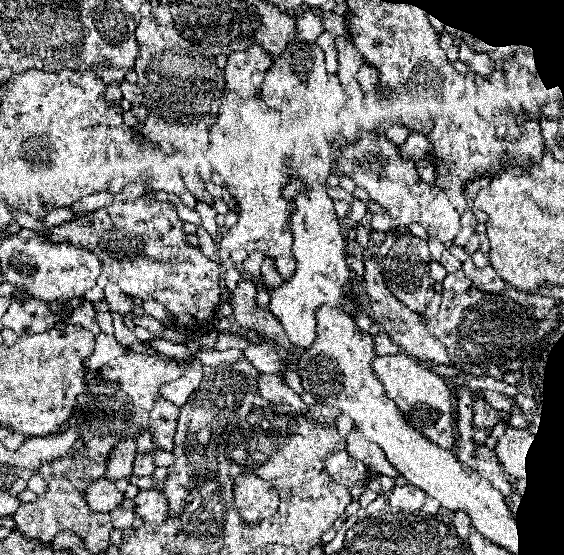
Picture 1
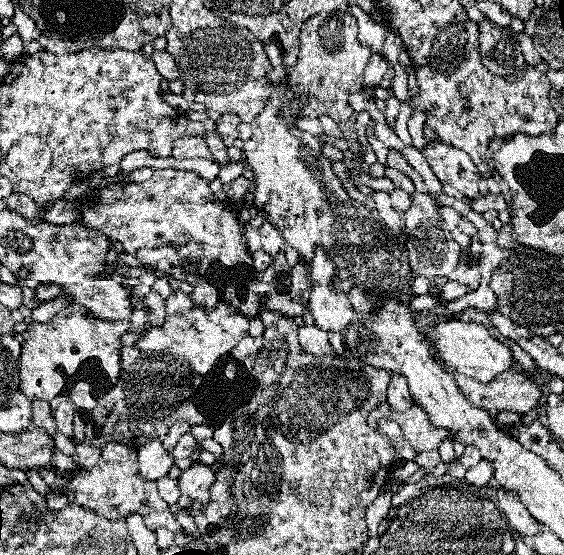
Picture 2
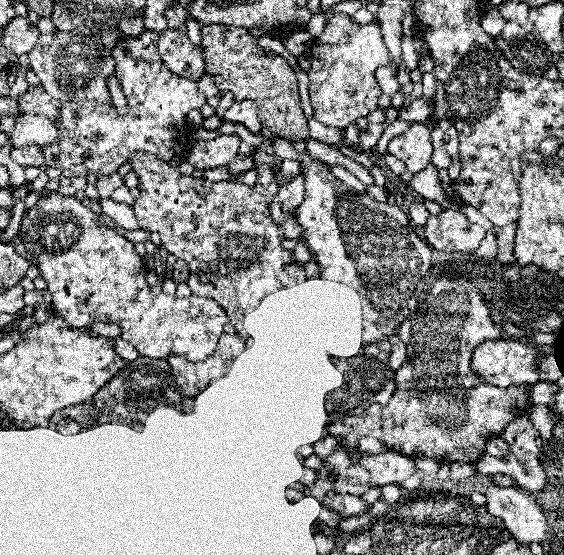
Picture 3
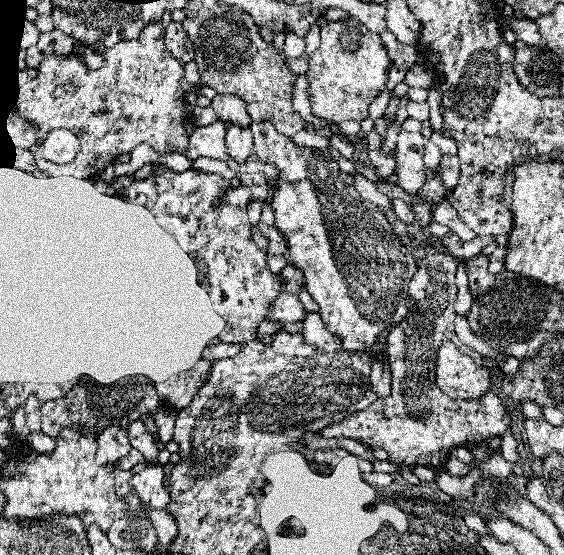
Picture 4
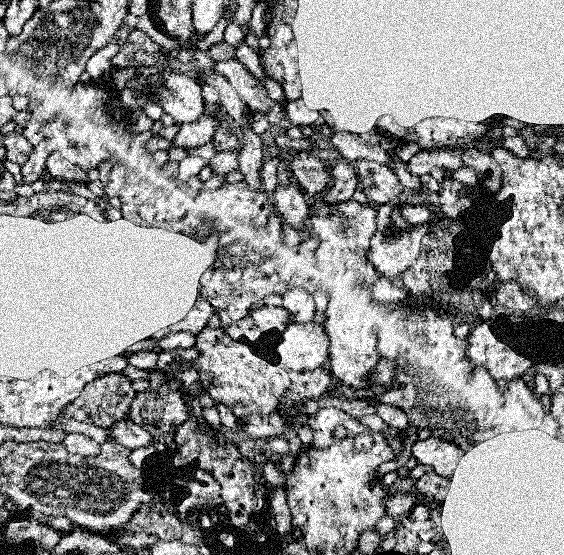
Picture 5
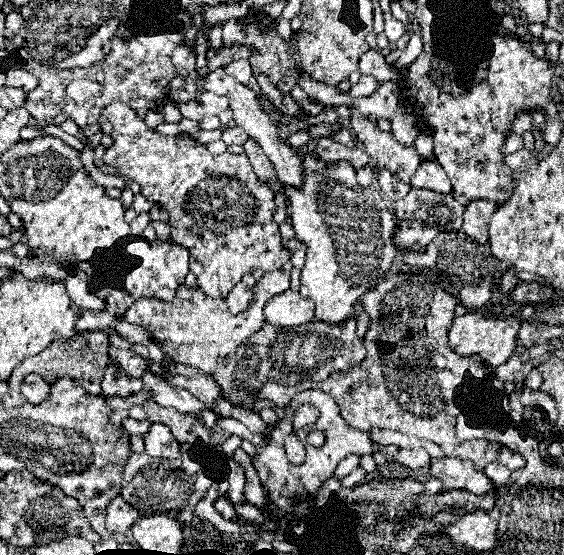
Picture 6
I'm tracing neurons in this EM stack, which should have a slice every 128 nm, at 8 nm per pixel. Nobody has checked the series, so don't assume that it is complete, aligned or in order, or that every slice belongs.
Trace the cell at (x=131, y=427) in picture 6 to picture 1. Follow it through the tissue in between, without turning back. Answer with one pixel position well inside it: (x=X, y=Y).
(x=122, y=519)

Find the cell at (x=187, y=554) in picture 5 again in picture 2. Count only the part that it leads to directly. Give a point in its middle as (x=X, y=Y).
(x=146, y=541)

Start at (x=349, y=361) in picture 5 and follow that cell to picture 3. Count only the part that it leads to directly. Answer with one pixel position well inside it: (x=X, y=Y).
(x=374, y=267)

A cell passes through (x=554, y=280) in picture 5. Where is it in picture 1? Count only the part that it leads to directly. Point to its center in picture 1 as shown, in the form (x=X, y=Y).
(x=539, y=234)

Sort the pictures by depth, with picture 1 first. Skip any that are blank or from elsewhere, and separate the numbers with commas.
1, 2, 4, 3, 6, 5

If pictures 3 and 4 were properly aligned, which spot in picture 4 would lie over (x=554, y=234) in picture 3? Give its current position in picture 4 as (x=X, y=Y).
(x=539, y=253)

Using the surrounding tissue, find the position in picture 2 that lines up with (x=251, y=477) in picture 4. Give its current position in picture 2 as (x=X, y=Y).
(x=300, y=485)

